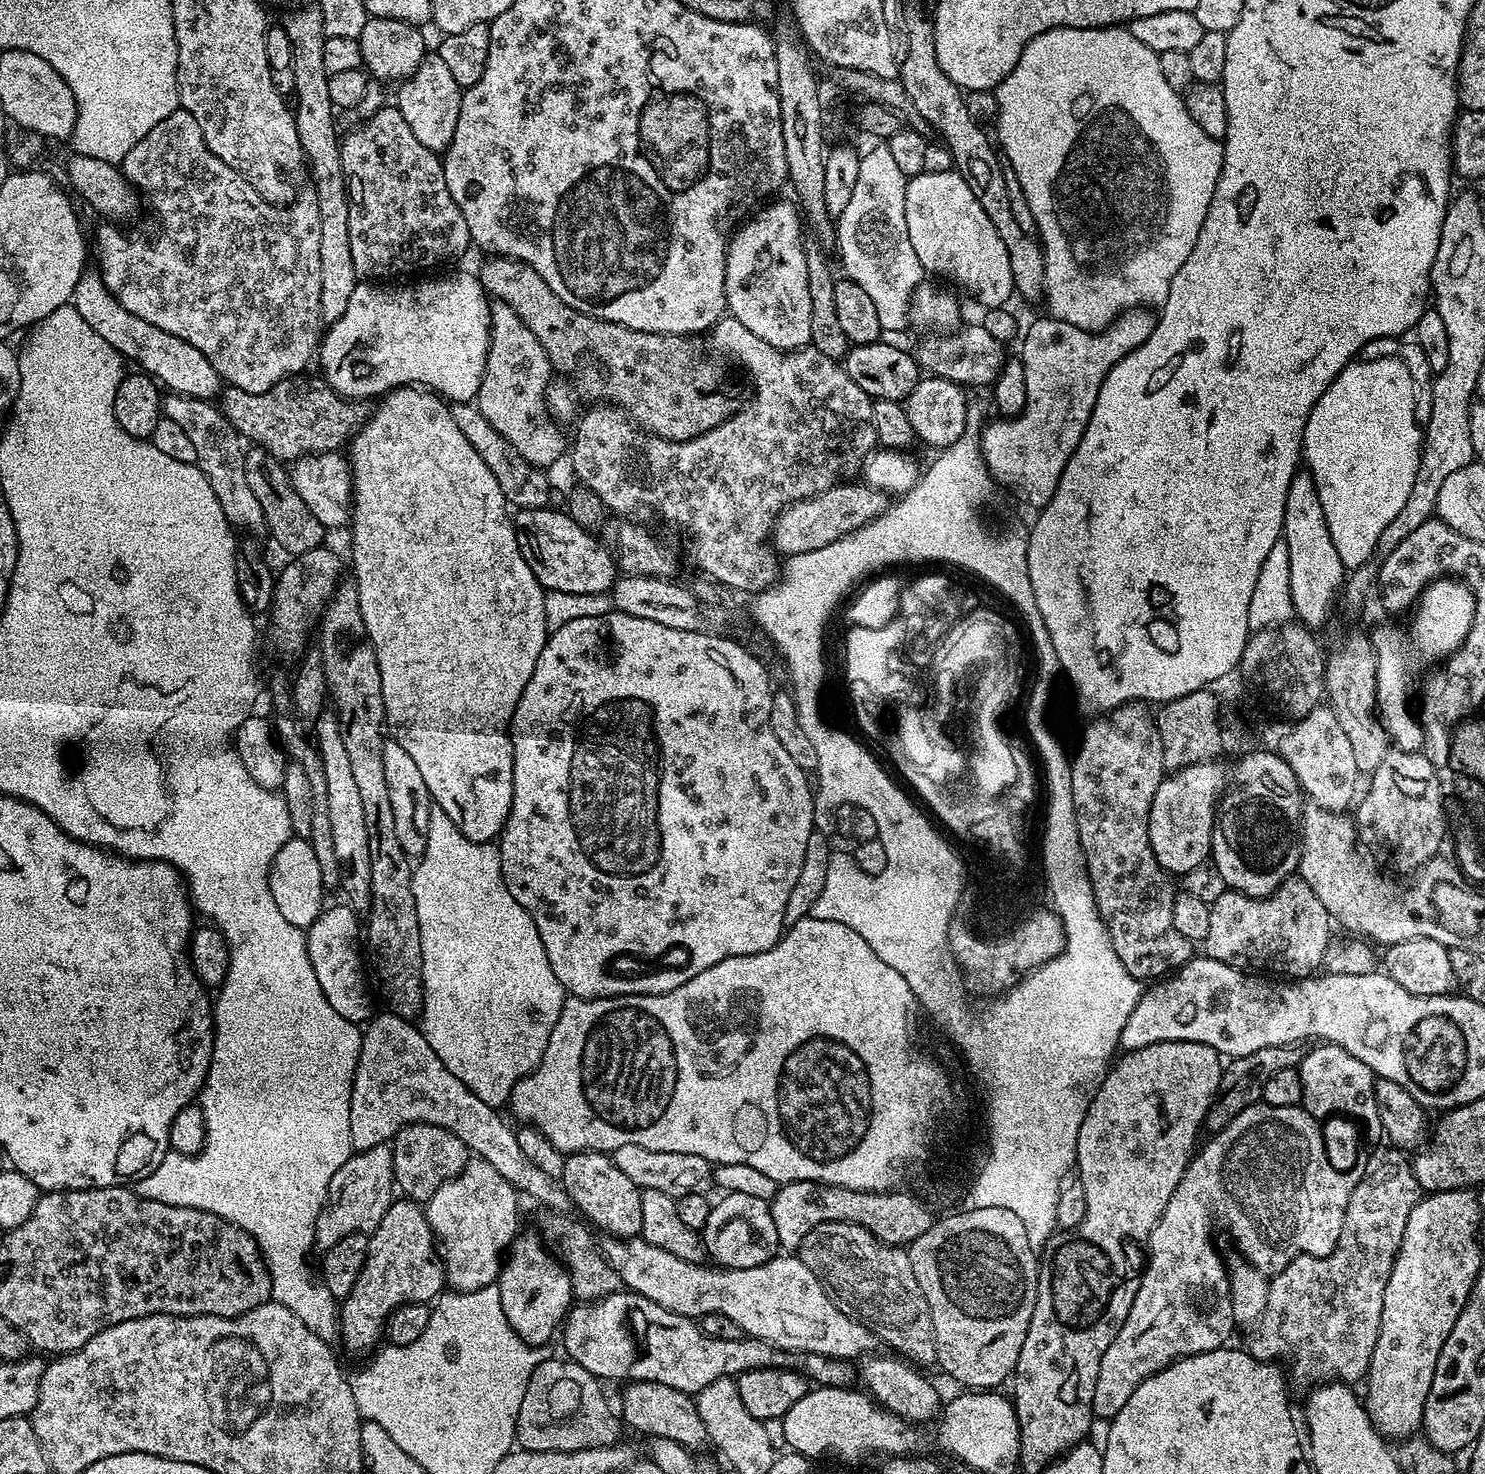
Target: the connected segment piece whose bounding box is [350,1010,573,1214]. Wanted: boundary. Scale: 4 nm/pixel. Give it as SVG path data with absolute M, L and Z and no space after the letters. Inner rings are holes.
M384 1010L382 1014L373 1015L363 1029L360 1056L357 1058L356 1073L353 1076L353 1092L350 1098L350 1138L352 1151L371 1152L374 1146L391 1141L396 1133L406 1124L433 1124L450 1130L450 1134L458 1134L467 1146L469 1153L479 1159L490 1162L506 1182L516 1187L519 1193L534 1198L541 1204L542 1209L549 1213L568 1214L573 1211L572 1199L568 1197L563 1183L555 1177L538 1170L534 1162L530 1162L522 1155L522 1146L518 1146L518 1138L514 1128L500 1117L501 1113L491 1108L482 1098L470 1094L446 1066L442 1066L442 1058L430 1050L430 1042L424 1037L423 1031L413 1021L404 1020L393 1012Z

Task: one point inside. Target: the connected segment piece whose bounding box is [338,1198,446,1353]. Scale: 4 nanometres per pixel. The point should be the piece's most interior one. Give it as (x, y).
(403, 1266)

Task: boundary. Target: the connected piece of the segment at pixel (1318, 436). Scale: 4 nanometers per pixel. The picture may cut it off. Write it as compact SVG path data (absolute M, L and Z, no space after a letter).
M1360 358L1342 369L1322 398L1318 398L1314 410L1310 410L1304 431L1302 460L1316 483L1330 538L1334 538L1338 558L1342 558L1345 569L1362 566L1362 562L1374 555L1382 530L1390 526L1393 518L1398 518L1398 510L1402 510L1406 498L1410 498L1422 451L1422 428L1416 423L1416 383L1400 358Z

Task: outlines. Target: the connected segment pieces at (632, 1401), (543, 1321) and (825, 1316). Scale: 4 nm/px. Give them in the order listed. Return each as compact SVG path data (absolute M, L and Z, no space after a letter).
M633 1380L625 1383L624 1412L622 1420L636 1432L645 1432L648 1438L670 1438L670 1442L678 1442L683 1448L697 1450L706 1444L708 1435L706 1426L702 1426L702 1418L696 1409L695 1399L682 1390L674 1390L674 1386L662 1386L658 1382Z
M521 1231L512 1241L512 1246L506 1253L506 1263L500 1270L498 1287L502 1298L502 1310L506 1310L506 1322L510 1322L517 1338L533 1346L544 1346L555 1332L557 1335L558 1329L573 1307L574 1297L567 1269L545 1247L543 1239L535 1231L532 1232Z
M641 1238L605 1241L603 1256L620 1275L621 1285L650 1298L650 1302L658 1302L658 1306L666 1306L666 1310L674 1314L693 1318L722 1314L738 1322L745 1337L765 1340L785 1352L813 1352L851 1361L852 1356L860 1358L873 1351L872 1333L829 1296L799 1255L777 1254L762 1266L753 1268L707 1268L707 1263L683 1261Z

